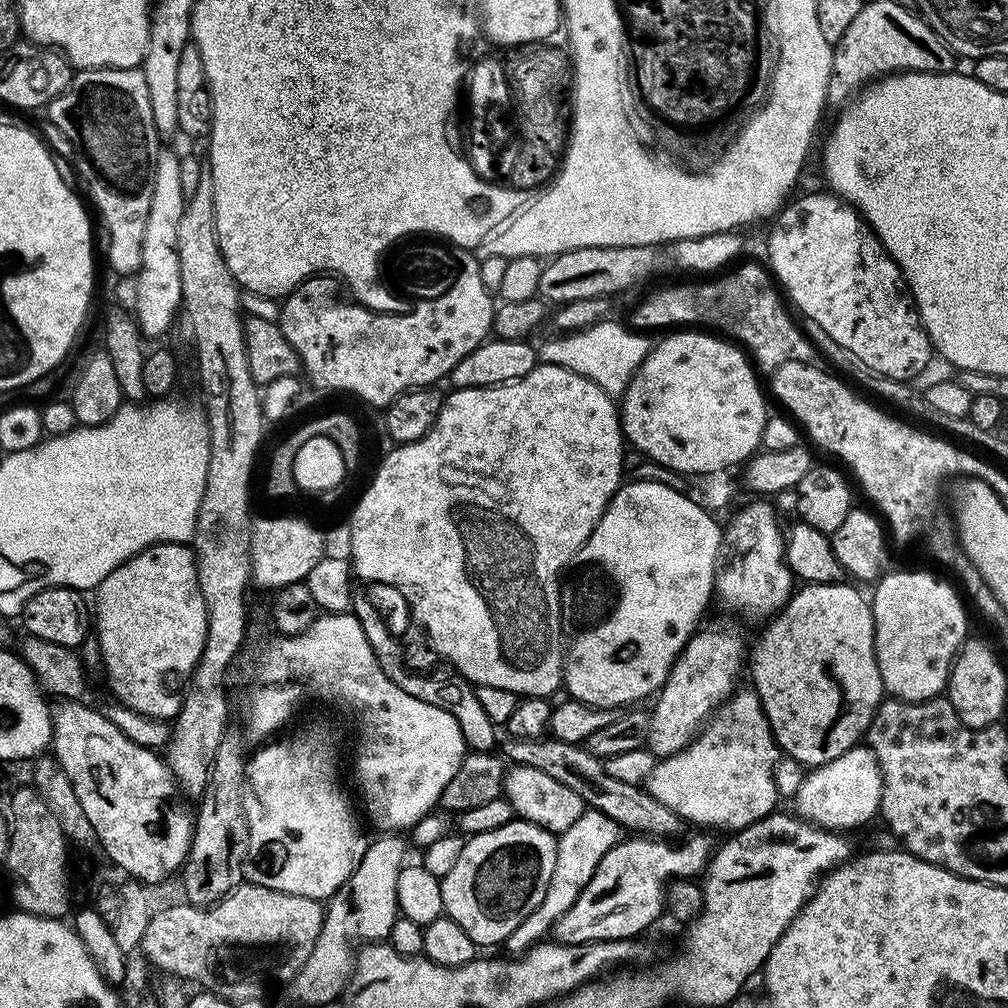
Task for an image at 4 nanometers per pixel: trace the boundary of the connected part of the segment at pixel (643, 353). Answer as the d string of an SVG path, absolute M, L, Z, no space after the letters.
M604 320L601 324L592 324L589 328L584 328L581 332L572 332L569 336L556 336L553 340L548 340L538 348L538 360L541 364L557 364L566 366L566 370L574 370L586 378L590 378L602 390L606 390L613 398L623 397L628 383L632 380L632 375L640 369L640 364L648 356L650 340L647 340L640 332L631 332L628 328L623 328L620 324L611 324Z

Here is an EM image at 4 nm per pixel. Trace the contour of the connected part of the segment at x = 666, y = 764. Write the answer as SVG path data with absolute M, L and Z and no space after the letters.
M737 691L725 700L692 743L687 744L678 754L663 757L654 766L653 777L658 778L663 772L672 773L668 776L668 788L653 787L652 796L658 798L662 806L670 806L670 810L674 810L689 825L705 824L708 828L739 830L777 811L776 759L781 759L782 753L764 707L760 705L759 696L755 691L747 691Z

